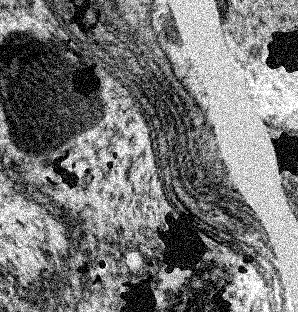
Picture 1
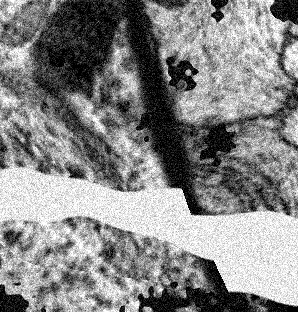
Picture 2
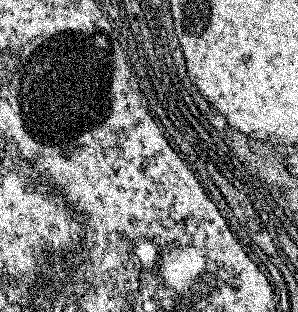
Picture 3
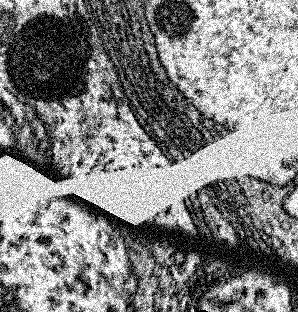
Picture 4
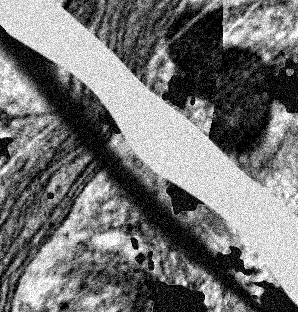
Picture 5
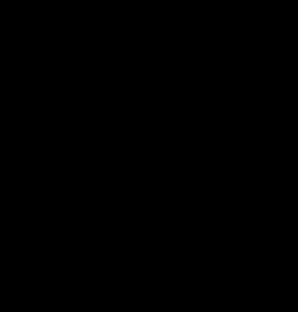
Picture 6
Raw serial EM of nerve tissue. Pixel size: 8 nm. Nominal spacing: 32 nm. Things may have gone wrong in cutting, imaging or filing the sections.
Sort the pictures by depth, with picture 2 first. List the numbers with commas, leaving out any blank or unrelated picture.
2, 4, 5, 1, 3

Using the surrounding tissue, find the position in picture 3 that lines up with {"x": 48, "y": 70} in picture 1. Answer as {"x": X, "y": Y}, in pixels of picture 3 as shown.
{"x": 78, "y": 64}

